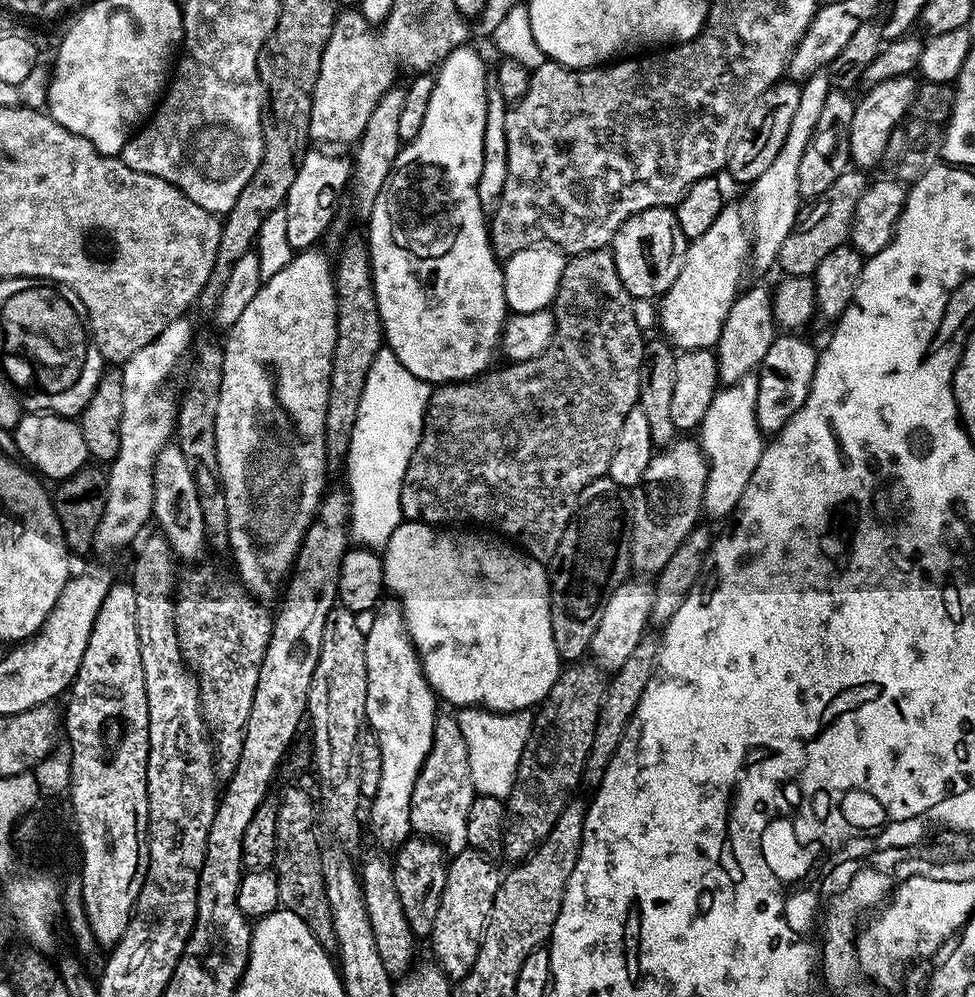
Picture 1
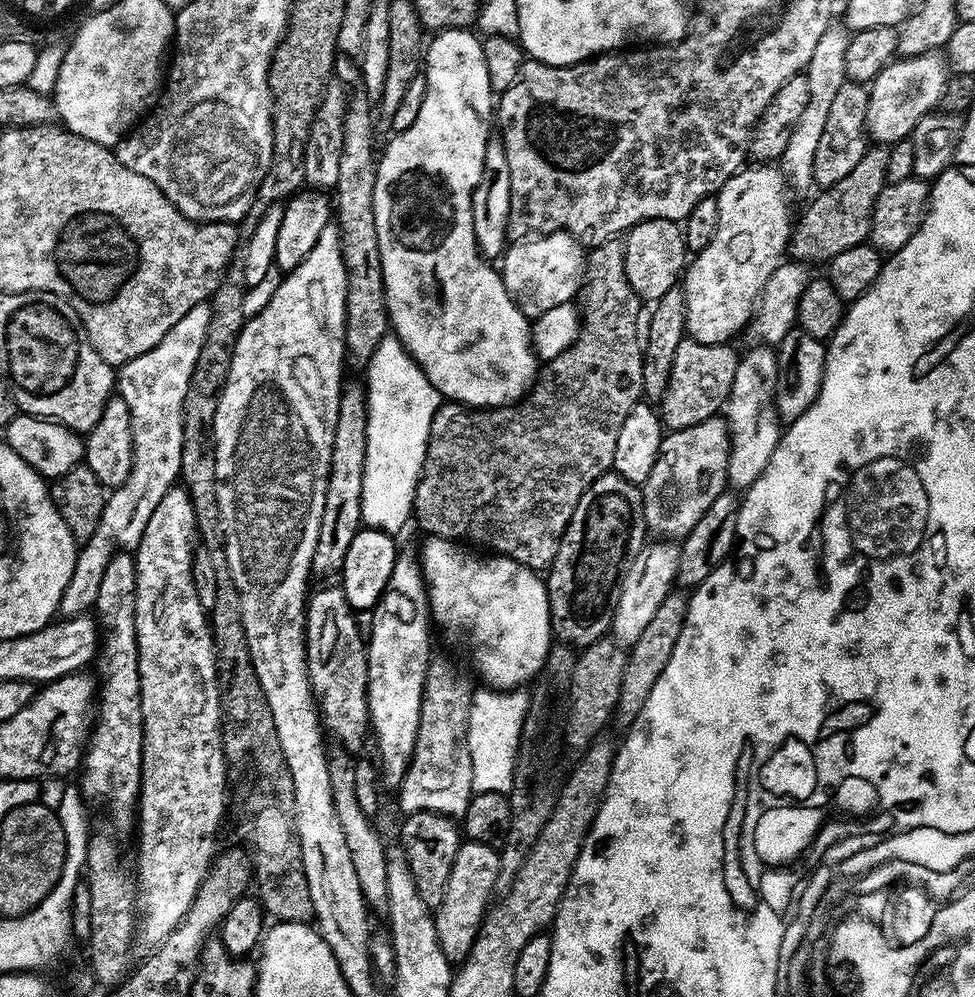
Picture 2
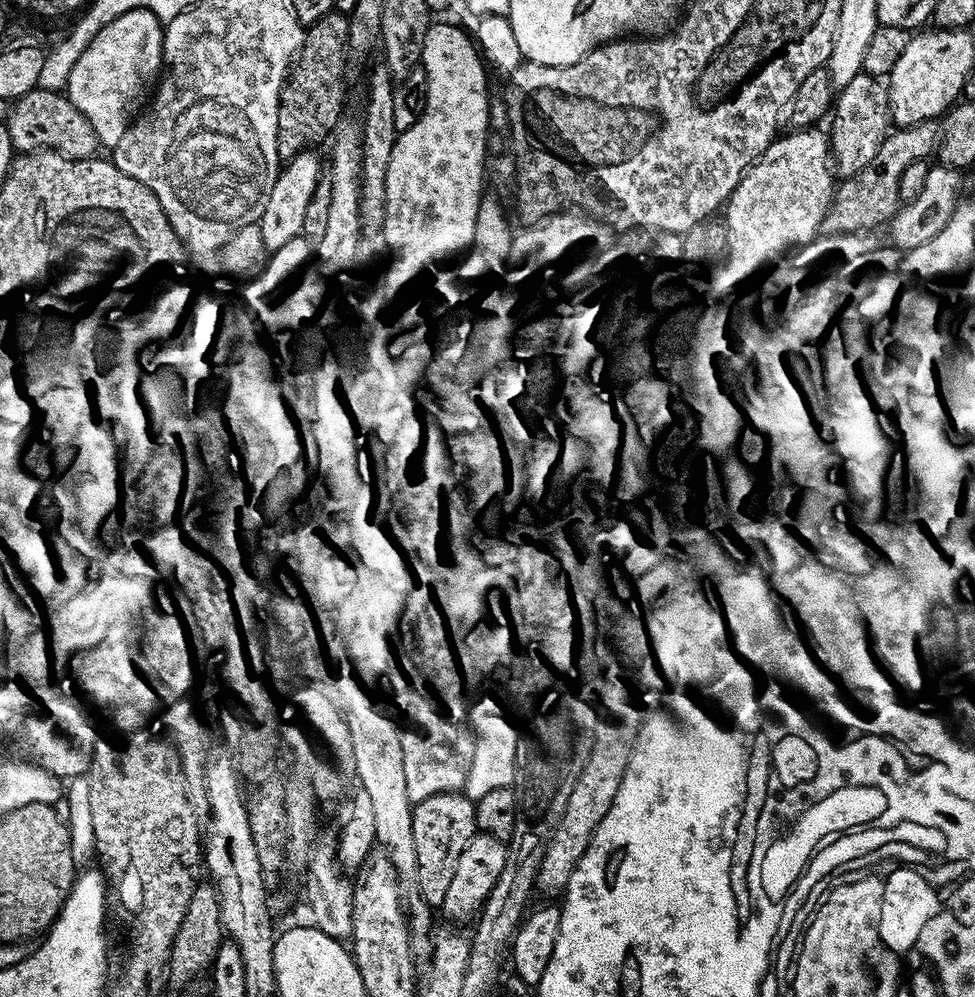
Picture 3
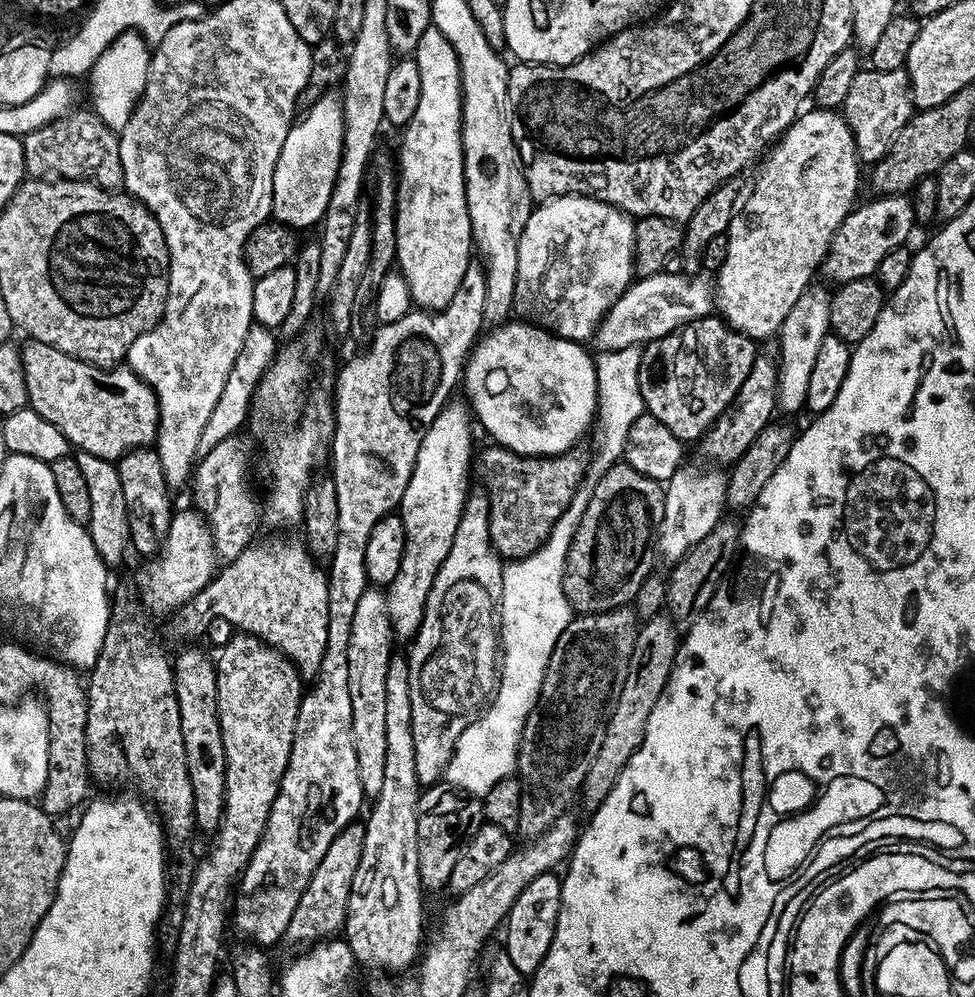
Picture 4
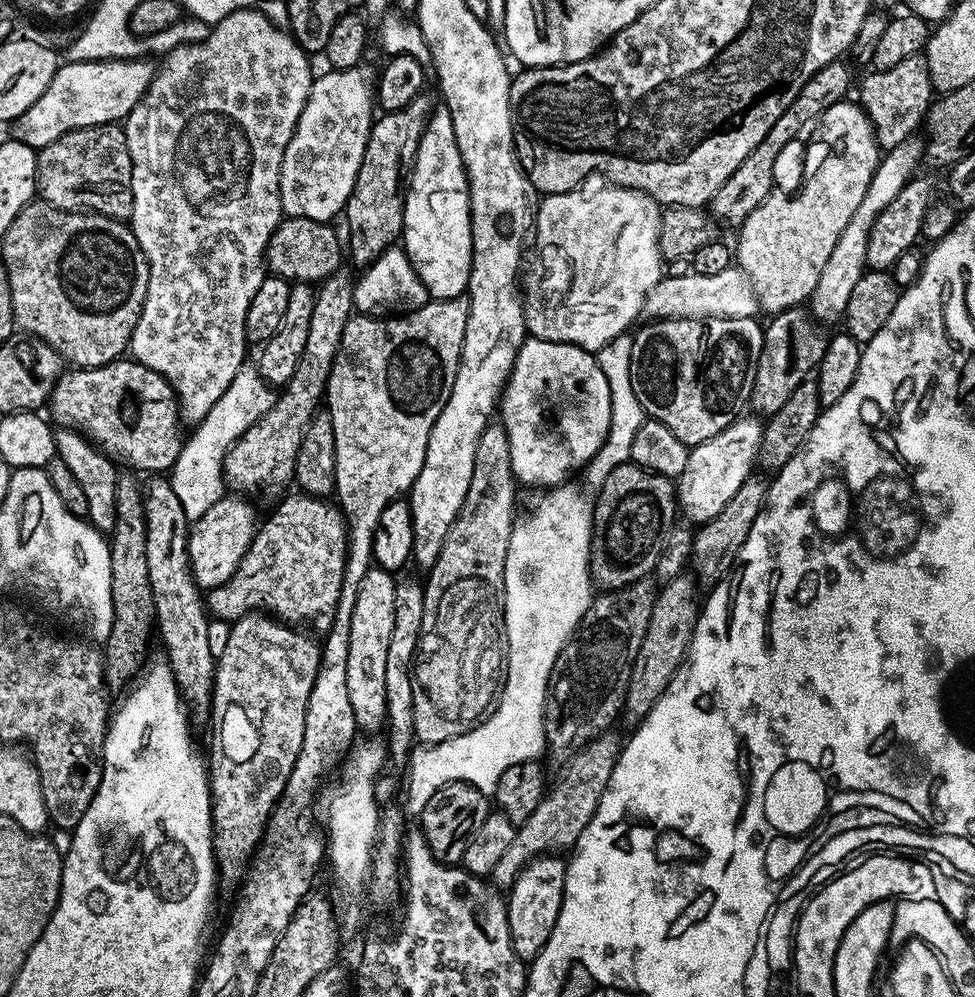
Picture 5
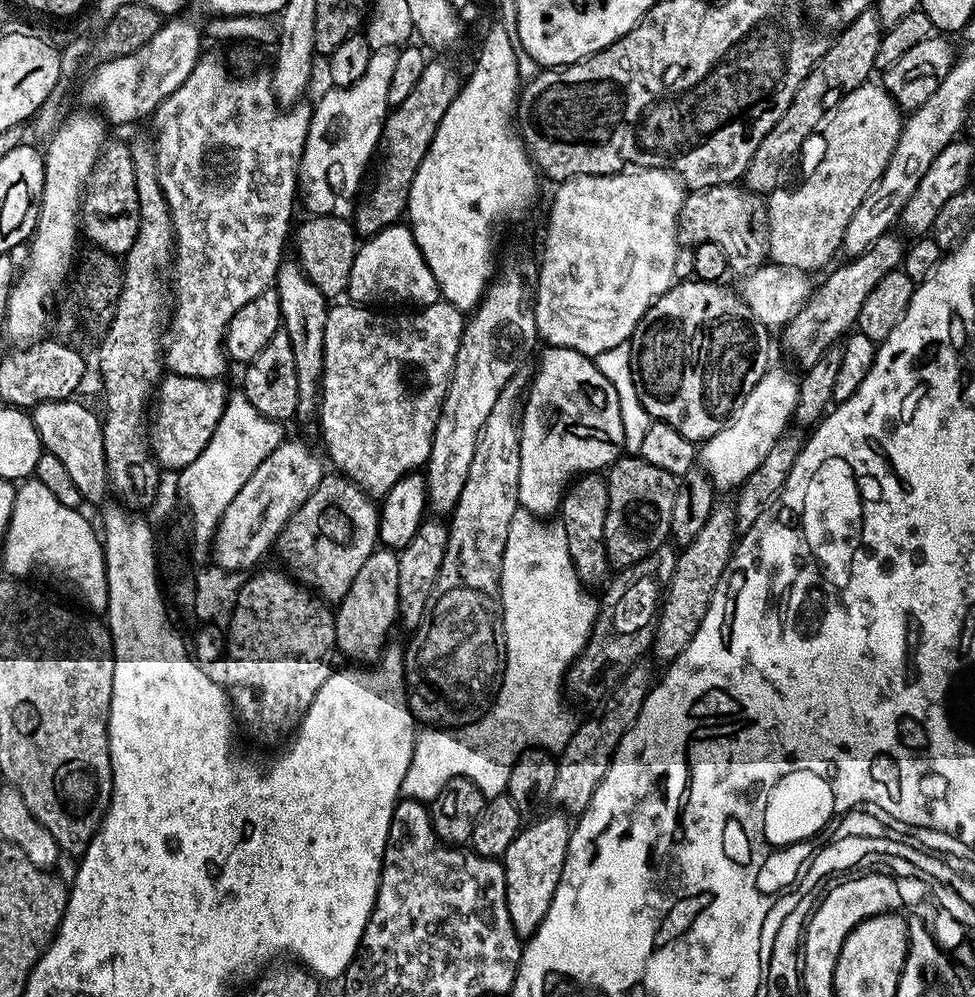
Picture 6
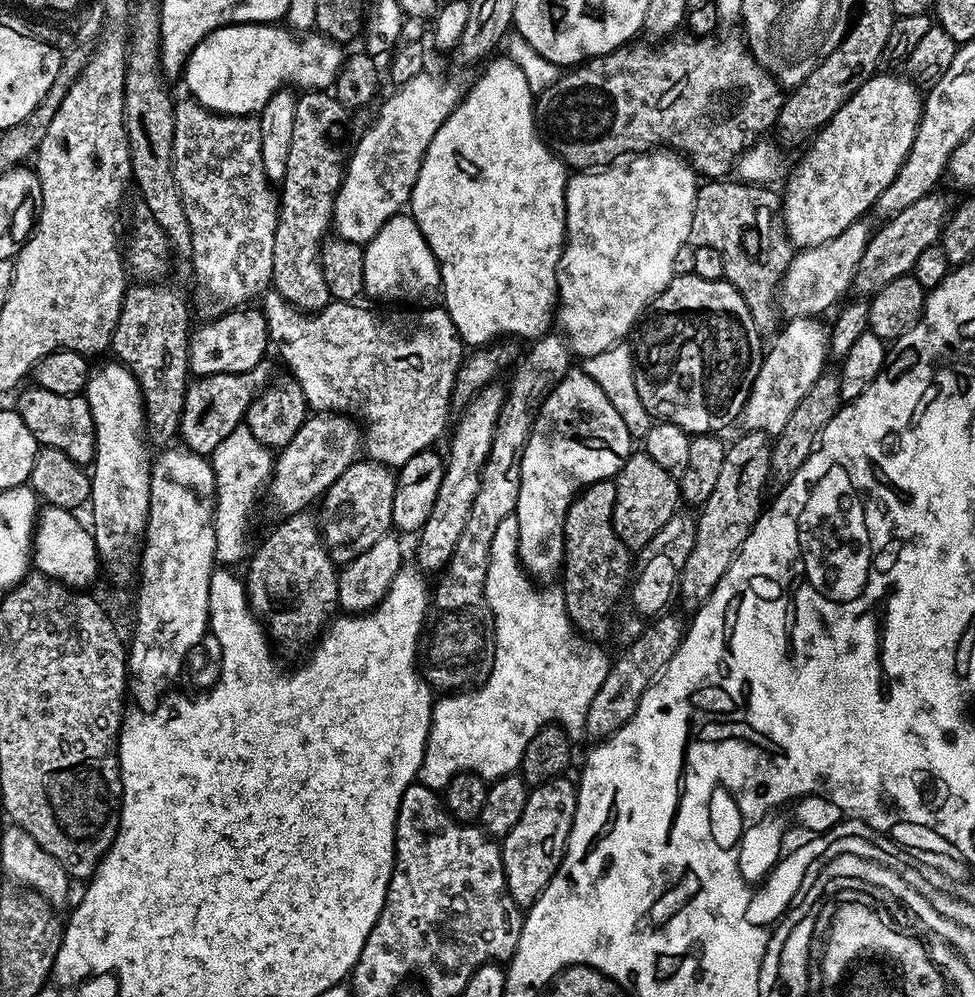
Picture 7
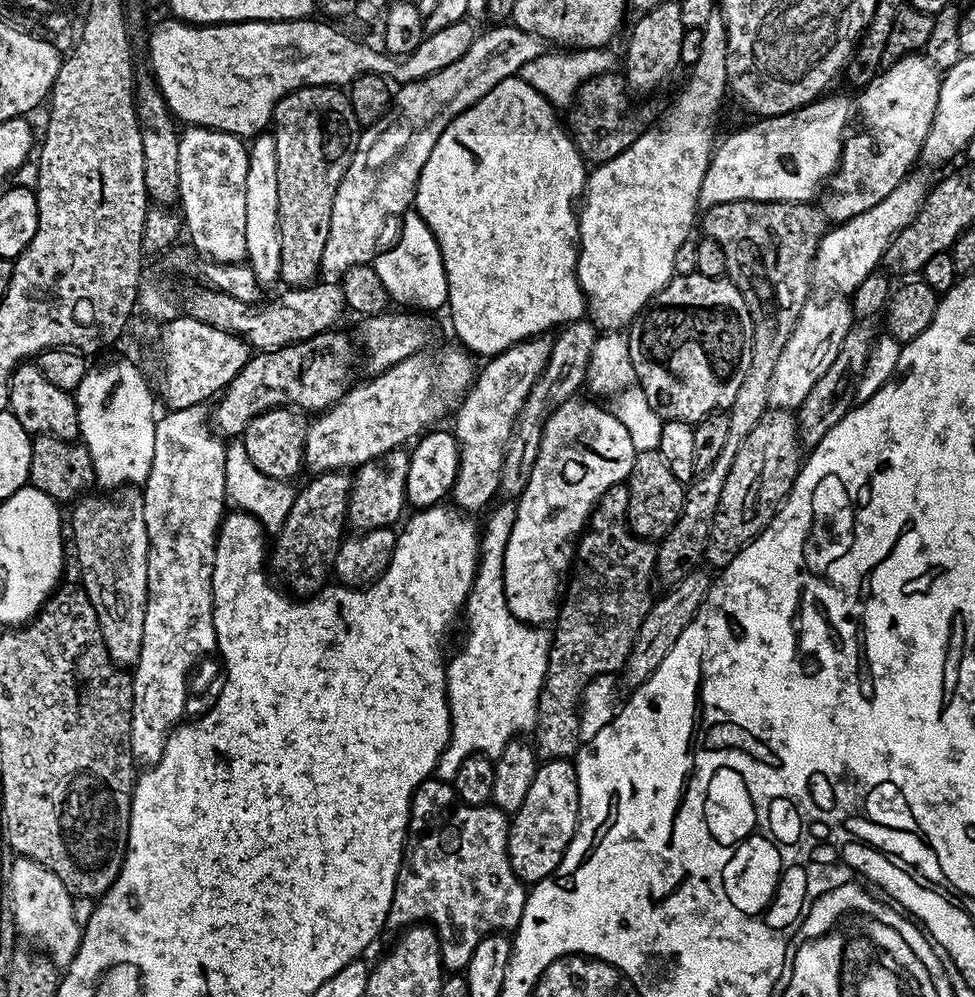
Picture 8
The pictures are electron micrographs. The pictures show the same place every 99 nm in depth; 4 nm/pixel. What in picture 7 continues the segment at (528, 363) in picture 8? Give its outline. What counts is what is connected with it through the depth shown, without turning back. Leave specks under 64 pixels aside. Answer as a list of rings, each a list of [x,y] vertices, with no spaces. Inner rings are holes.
[[[493,382],[485,384],[467,404],[463,405],[461,412],[464,413],[456,424],[452,445],[449,446],[448,452],[446,451],[446,463],[442,474],[442,486],[438,486],[438,498],[434,498],[430,518],[426,518],[426,522],[415,537],[417,540],[414,564],[425,574],[440,574],[447,569],[454,554],[454,546],[458,546],[458,538],[462,538],[462,530],[466,530],[466,518],[470,518],[470,506],[474,506],[474,498],[478,498],[480,475],[490,454],[490,446],[494,442],[496,423],[505,399],[505,385]]]

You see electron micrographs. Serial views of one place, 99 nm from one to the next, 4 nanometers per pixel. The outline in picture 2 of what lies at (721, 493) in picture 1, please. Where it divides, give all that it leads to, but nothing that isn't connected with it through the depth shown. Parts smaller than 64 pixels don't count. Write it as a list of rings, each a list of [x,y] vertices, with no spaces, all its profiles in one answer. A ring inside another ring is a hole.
[[[752,346],[749,352],[739,357],[734,370],[734,386],[730,386],[728,403],[722,409],[722,415],[728,422],[728,435],[732,441],[728,451],[728,482],[733,489],[747,490],[753,482],[766,470],[770,462],[770,454],[778,446],[782,435],[782,421],[776,414],[776,394],[780,382],[780,362],[777,353],[768,346]]]

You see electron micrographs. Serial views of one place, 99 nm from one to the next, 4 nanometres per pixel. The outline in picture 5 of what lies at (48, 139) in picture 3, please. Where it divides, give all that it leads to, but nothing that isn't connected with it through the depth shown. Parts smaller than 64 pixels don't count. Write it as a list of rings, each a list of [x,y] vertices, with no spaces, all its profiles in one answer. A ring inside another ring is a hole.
[[[115,123],[72,128],[62,134],[62,138],[50,142],[50,146],[39,149],[36,153],[36,187],[43,203],[52,204],[64,212],[87,210],[101,212],[112,220],[127,221],[132,214],[132,163],[123,127]]]

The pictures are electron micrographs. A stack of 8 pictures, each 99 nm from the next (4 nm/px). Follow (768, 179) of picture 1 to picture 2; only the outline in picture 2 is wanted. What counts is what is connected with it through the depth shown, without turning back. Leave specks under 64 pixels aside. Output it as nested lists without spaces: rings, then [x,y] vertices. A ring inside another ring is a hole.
[[[833,23],[822,34],[814,55],[806,69],[808,85],[810,86],[810,102],[806,104],[806,111],[790,134],[790,142],[786,142],[786,150],[782,157],[782,168],[790,181],[791,187],[813,187],[812,171],[814,170],[814,154],[818,154],[818,146],[822,142],[822,130],[826,130],[826,118],[830,115],[830,105],[846,82],[846,46],[848,45],[849,29],[843,23]]]

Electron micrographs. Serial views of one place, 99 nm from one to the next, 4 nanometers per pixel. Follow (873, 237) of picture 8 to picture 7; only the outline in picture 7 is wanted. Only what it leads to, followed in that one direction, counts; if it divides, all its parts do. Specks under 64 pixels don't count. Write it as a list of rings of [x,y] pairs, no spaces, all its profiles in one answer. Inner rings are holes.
[[[857,222],[851,224],[842,234],[838,234],[838,238],[822,246],[797,251],[786,270],[784,280],[780,283],[779,311],[783,315],[785,312],[785,317],[788,318],[816,318],[821,315],[819,312],[826,311],[832,303],[835,305],[841,299],[839,296],[852,288],[852,279],[856,277],[862,250],[866,250],[869,239],[870,228],[867,228],[864,222]]]

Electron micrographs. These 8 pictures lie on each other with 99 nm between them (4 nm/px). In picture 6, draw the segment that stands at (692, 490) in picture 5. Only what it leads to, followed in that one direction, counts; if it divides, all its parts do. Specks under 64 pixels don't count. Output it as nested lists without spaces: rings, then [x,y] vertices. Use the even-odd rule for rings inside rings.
[[[776,366],[769,367],[758,386],[754,386],[754,390],[746,394],[746,398],[736,407],[736,411],[732,413],[728,423],[722,426],[722,430],[718,430],[718,434],[699,445],[698,464],[707,472],[713,488],[721,493],[731,493],[739,489],[743,480],[754,474],[754,470],[758,470],[770,446],[774,446],[779,436],[785,435],[787,428],[784,427],[787,426],[788,420],[790,424],[796,412],[799,389],[795,375],[792,377],[790,373],[783,372]]]

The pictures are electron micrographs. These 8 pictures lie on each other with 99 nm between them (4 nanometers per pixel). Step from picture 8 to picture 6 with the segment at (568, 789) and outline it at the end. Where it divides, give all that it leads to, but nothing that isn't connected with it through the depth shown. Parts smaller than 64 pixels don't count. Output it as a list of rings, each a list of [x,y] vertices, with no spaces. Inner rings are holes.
[[[552,810],[549,816],[540,816],[533,824],[525,823],[514,842],[510,842],[510,850],[502,857],[506,910],[510,910],[510,922],[521,938],[534,935],[546,918],[546,910],[550,910],[550,902],[554,902],[554,890],[558,890],[568,853],[570,820],[568,824],[567,819],[569,817],[563,811]]]

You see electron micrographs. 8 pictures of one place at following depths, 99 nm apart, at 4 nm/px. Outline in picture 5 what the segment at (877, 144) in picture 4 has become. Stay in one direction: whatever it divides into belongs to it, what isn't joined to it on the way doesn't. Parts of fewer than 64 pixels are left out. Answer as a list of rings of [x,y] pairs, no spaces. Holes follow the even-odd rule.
[[[920,54],[903,59],[898,66],[890,66],[890,70],[872,70],[869,73],[860,84],[858,103],[874,126],[881,149],[887,150],[909,139],[915,133],[912,131],[925,123],[934,99],[932,79],[928,63]]]

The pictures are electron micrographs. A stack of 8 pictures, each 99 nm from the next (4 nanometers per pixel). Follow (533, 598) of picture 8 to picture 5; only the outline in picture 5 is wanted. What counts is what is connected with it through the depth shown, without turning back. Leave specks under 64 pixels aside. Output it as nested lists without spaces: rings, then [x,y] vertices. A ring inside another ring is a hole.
[[[528,338],[518,350],[512,373],[504,386],[498,416],[510,442],[513,476],[521,485],[541,484],[541,489],[548,490],[565,483],[575,468],[576,471],[583,469],[604,445],[610,430],[610,386],[593,353],[576,344]]]

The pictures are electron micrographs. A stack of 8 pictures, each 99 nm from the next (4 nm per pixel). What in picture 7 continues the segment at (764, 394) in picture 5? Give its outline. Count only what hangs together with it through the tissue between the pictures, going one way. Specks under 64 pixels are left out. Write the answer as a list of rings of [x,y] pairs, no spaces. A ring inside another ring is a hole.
[[[933,190],[927,196],[918,198],[918,202],[906,206],[906,210],[895,212],[891,218],[885,219],[880,229],[871,233],[866,250],[862,250],[860,265],[856,277],[852,279],[852,288],[861,297],[871,297],[873,292],[882,290],[894,282],[894,278],[902,278],[911,273],[914,262],[922,255],[926,246],[934,246],[940,238],[940,231],[948,221],[950,203],[944,196],[939,196],[939,191]]]

